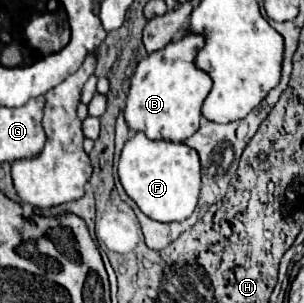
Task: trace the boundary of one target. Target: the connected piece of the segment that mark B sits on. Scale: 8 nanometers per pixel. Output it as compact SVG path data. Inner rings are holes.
M187 34L137 64L123 114L133 132L143 132L149 140L169 142L185 142L197 132L201 122L201 104L211 90L211 78L195 66L195 54L201 46L201 36Z

